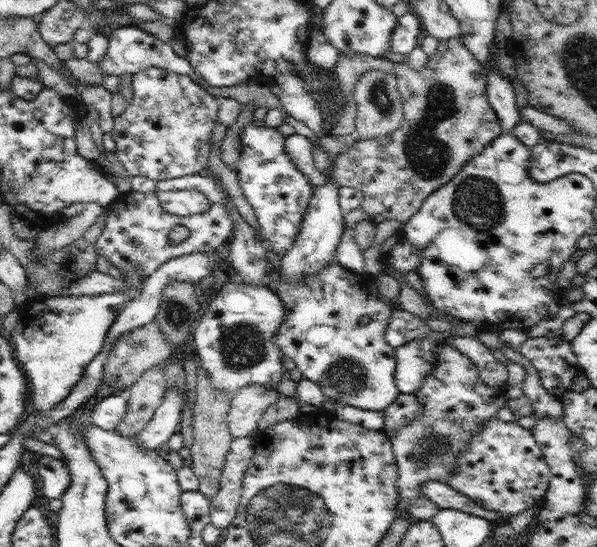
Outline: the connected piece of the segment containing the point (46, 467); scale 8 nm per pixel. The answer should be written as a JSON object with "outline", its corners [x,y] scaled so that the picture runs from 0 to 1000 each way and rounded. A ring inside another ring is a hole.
{"outline":[[[65,835],[60,841],[60,863],[70,874],[70,901],[80,912],[97,912],[117,888],[117,865],[106,841],[87,835]]]}

